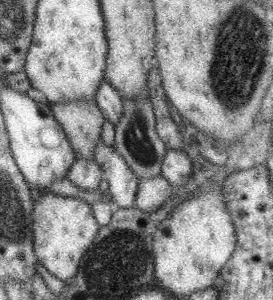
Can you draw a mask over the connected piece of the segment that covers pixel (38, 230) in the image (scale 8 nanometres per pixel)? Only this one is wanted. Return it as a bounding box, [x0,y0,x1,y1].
[31,191,99,284]

